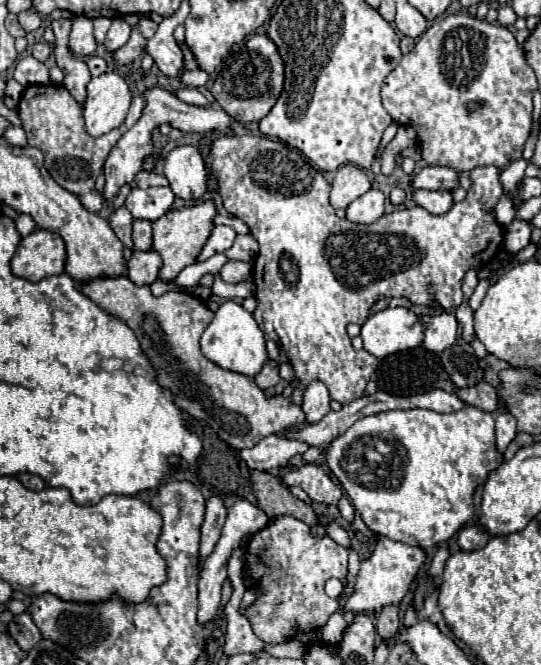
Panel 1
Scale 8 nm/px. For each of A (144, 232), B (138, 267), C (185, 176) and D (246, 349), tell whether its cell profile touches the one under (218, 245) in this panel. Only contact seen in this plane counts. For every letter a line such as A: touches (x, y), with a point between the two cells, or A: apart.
A: apart
B: apart
C: apart
D: apart

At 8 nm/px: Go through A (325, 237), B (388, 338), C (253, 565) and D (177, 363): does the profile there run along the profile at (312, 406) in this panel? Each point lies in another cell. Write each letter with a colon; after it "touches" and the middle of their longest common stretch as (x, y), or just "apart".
A: touches (322, 383)
B: apart
C: apart
D: touches (303, 412)

